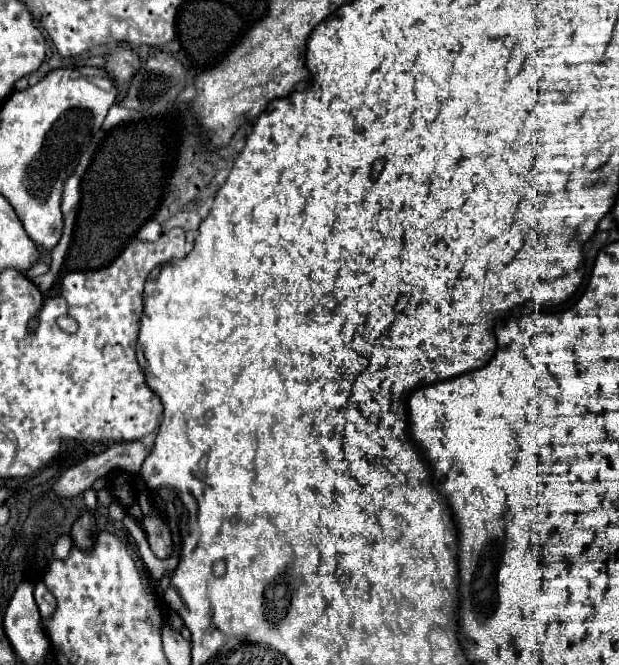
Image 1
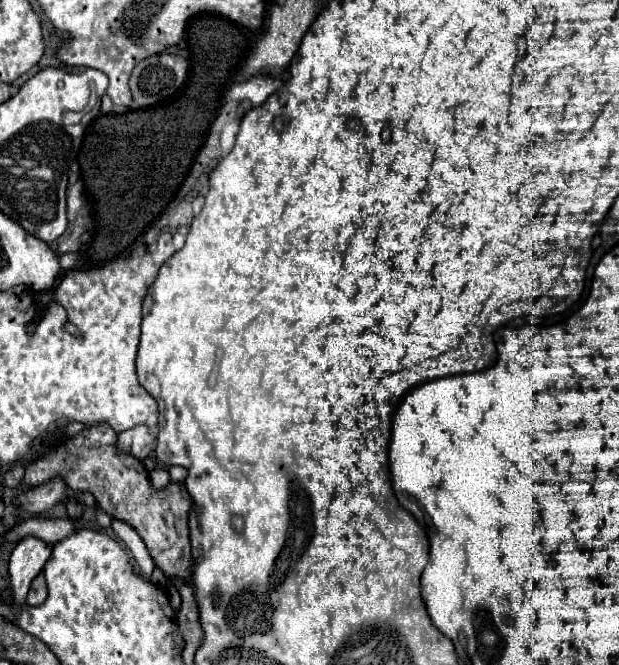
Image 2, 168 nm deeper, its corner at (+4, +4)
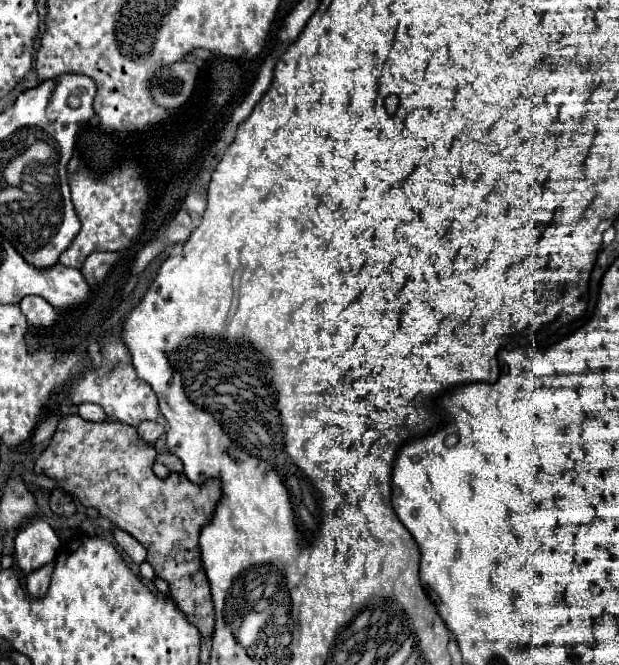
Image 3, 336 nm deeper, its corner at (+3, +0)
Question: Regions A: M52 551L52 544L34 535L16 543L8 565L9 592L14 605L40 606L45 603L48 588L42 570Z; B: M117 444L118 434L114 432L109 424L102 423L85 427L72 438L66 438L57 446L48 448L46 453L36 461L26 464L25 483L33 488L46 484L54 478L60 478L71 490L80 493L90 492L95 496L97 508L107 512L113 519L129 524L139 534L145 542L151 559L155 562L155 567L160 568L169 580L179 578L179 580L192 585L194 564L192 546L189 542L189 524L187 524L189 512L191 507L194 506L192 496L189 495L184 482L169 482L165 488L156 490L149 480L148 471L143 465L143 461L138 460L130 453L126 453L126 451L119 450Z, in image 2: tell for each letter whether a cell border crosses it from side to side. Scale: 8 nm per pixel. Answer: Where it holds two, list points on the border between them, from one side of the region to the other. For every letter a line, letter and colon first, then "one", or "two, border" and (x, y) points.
A: two, border (41, 573), (29, 585), (25, 596), (26, 603)
B: one

